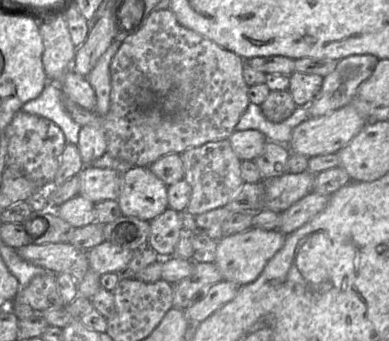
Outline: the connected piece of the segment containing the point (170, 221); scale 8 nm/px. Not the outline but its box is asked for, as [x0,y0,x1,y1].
[148,208,183,258]

